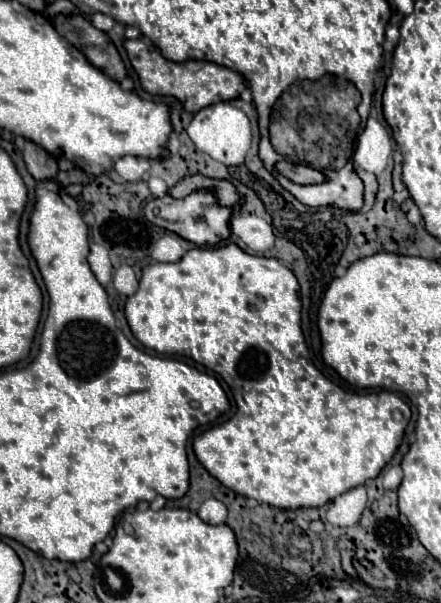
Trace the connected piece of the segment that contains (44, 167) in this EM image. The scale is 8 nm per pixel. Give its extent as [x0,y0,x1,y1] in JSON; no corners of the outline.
[23,140,59,180]

